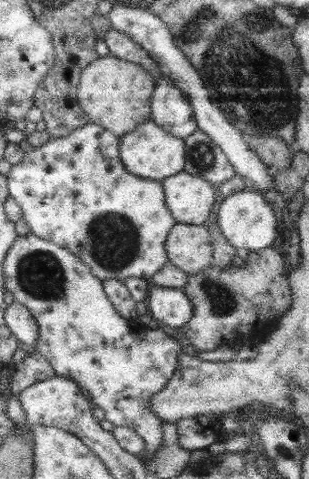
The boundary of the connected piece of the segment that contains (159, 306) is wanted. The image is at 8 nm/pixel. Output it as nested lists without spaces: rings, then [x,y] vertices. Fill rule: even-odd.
[[[154,286],[148,302],[152,318],[161,326],[181,330],[194,316],[193,301],[183,289]]]

